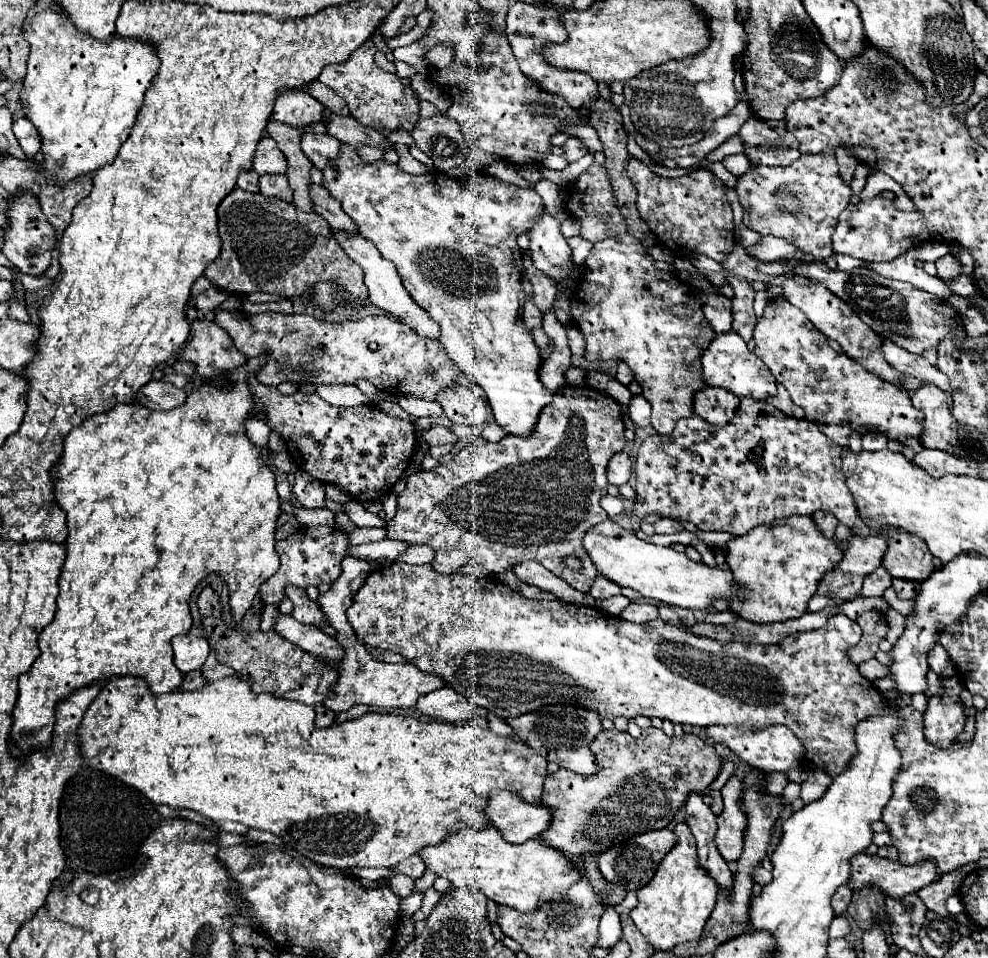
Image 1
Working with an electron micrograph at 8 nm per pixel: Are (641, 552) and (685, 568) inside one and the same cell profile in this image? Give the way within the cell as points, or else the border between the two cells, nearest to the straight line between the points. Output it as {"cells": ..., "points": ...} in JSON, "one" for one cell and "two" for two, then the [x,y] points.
{"cells":"one","points":[[664,559]]}

